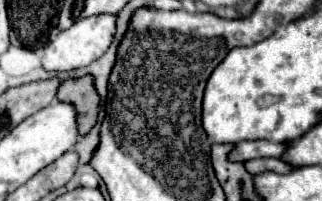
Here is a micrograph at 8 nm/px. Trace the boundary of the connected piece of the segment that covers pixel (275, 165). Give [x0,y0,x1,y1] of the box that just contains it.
[244,158,294,174]

